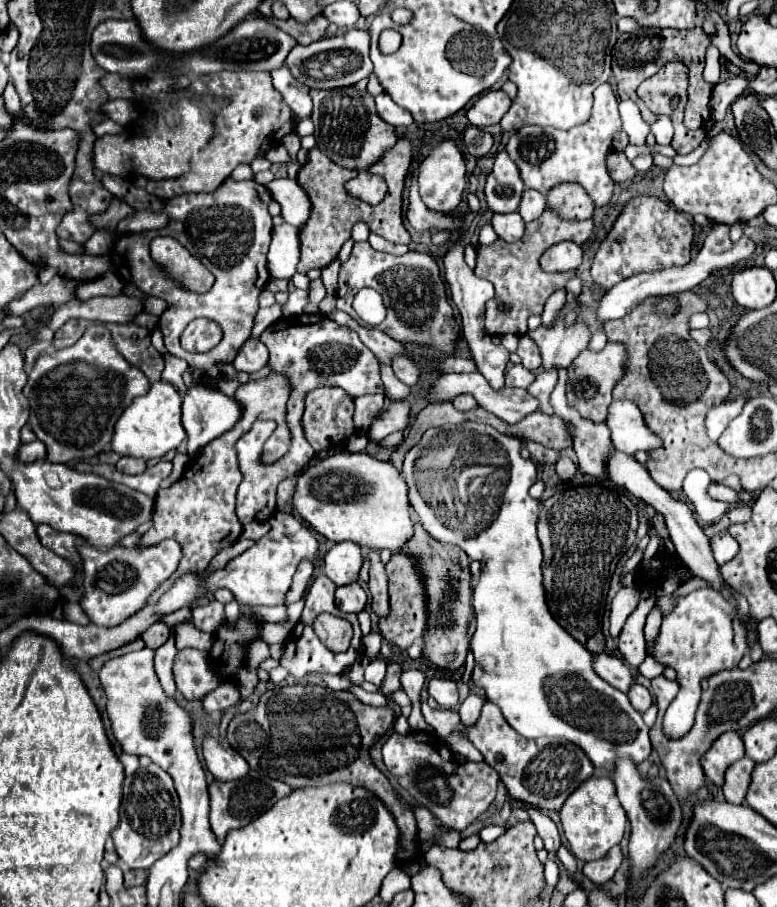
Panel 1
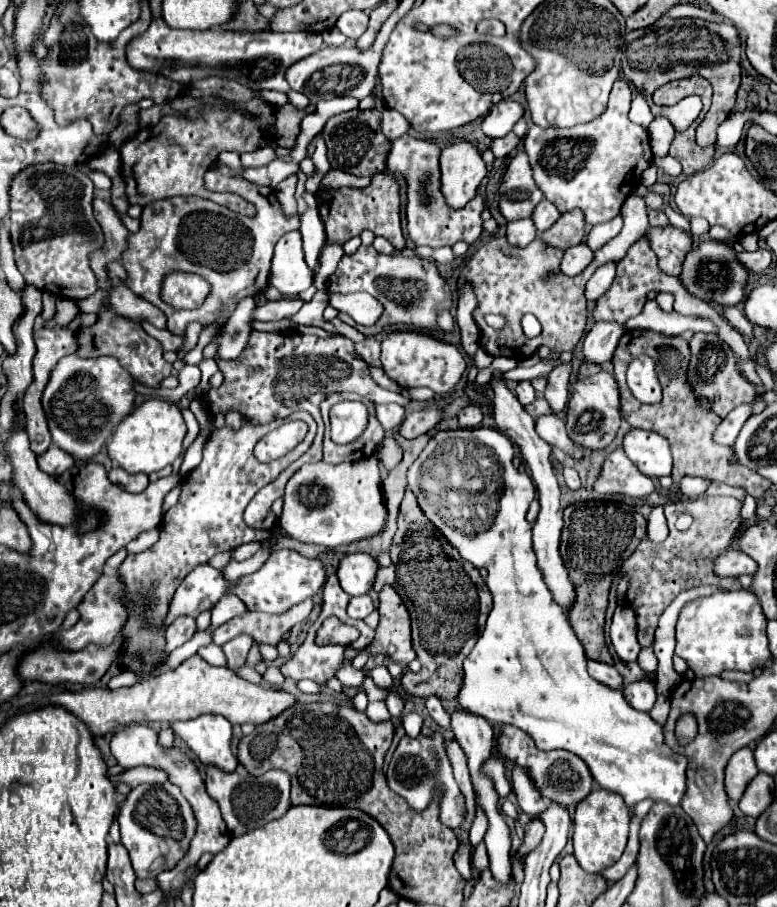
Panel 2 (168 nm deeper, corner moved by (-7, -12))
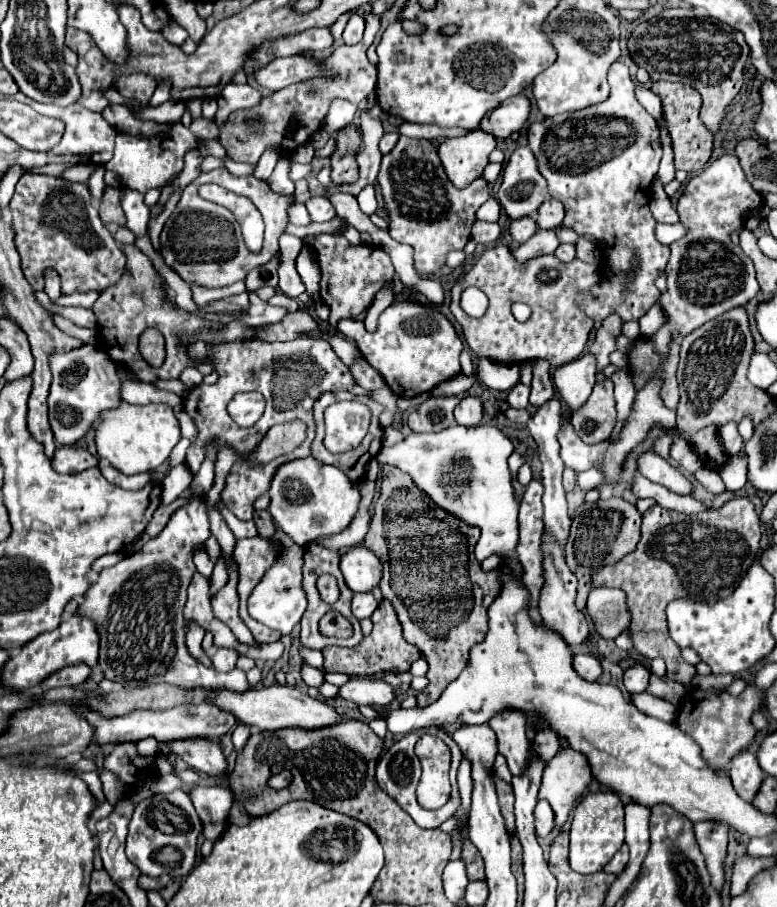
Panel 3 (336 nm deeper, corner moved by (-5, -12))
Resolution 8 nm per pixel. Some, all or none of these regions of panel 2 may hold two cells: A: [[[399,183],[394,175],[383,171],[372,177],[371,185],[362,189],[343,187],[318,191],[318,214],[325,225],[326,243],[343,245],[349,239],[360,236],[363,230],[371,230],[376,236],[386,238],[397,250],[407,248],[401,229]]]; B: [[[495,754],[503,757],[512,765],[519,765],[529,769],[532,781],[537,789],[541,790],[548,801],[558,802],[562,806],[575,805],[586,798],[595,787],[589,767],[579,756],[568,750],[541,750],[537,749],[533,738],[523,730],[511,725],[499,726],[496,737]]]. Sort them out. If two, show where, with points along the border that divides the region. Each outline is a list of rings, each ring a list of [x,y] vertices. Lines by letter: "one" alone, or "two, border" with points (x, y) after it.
A: one
B: one

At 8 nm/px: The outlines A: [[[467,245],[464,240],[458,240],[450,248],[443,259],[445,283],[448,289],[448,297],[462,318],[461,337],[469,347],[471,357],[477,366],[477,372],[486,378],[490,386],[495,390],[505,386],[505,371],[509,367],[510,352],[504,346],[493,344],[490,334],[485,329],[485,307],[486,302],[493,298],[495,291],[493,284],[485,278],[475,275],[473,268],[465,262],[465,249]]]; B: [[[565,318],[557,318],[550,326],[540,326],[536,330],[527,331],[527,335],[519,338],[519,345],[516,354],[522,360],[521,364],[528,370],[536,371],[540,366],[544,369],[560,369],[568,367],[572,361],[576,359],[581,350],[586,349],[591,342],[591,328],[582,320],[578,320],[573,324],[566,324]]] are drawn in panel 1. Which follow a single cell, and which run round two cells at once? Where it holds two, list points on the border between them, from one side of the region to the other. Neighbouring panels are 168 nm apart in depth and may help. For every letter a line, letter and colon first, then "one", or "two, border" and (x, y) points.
A: one
B: two, border (527, 334), (538, 348), (541, 365)

